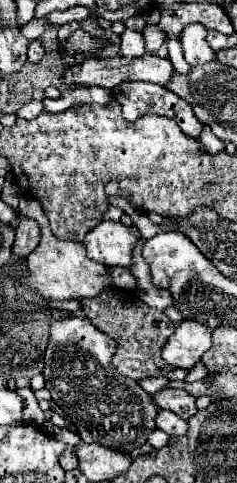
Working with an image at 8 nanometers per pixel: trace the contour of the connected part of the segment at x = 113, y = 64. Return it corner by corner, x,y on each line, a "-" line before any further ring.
145,53
143,57
135,57
135,59
123,55
117,55
113,59
85,59
75,67
67,67
61,73
61,79
65,85
99,85
103,89
113,89
117,83
123,81
149,81
149,83
165,85
171,73
173,73
173,65
169,59
161,59
157,55

